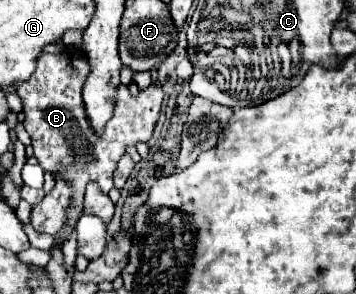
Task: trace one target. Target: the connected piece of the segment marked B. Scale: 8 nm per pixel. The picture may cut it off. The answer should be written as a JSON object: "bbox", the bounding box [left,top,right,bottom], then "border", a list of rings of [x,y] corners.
{"bbox":[17,46,163,244],"border":[[[67,46],[65,54],[41,54],[33,78],[17,86],[17,94],[23,100],[23,126],[33,140],[31,146],[35,150],[35,158],[39,160],[43,170],[61,174],[73,188],[73,202],[67,210],[67,226],[57,234],[55,244],[63,244],[69,238],[77,218],[83,214],[83,194],[87,182],[95,180],[99,182],[101,190],[109,192],[113,188],[115,166],[125,154],[125,148],[135,146],[137,142],[147,142],[151,138],[163,100],[163,90],[159,84],[151,84],[137,98],[129,94],[127,86],[119,86],[115,114],[107,122],[105,132],[99,136],[91,130],[83,110],[81,88],[87,74],[87,58],[77,52],[77,48]]]}

